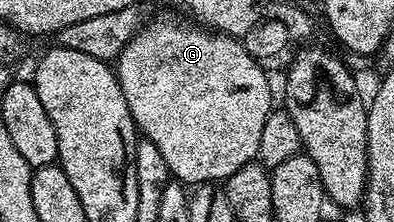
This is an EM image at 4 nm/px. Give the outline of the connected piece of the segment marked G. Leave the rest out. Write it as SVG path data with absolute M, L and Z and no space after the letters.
M161 17L158 21L142 24L136 35L127 42L123 51L115 59L115 72L117 82L123 91L123 99L127 99L127 107L131 111L131 119L141 137L151 139L159 152L163 154L163 163L167 163L170 178L176 179L186 187L196 187L206 183L223 183L239 171L239 167L256 162L258 160L259 138L263 132L263 122L267 120L269 112L275 108L273 101L273 89L269 86L270 74L266 72L258 61L242 47L240 41L228 37L226 33L219 33L212 29L206 29L204 25L198 25L192 20L180 21L177 17Z

